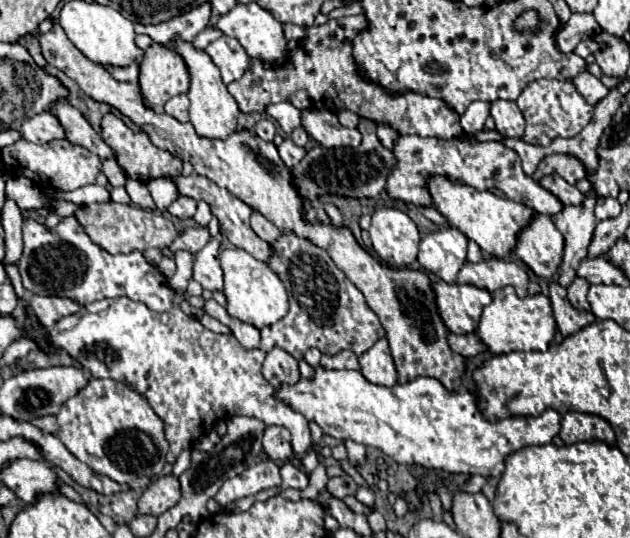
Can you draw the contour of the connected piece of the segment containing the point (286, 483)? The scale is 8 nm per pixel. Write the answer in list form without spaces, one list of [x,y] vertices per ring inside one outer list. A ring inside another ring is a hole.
[[[284,464],[280,468],[282,474],[282,488],[294,488],[294,490],[304,490],[308,486],[308,474],[304,474],[300,468],[294,464]]]

